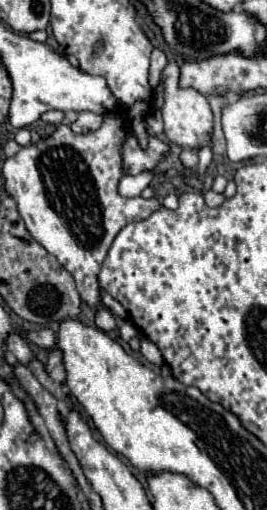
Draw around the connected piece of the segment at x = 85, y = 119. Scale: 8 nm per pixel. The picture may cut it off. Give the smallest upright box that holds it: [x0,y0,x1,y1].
[71,113,103,133]

